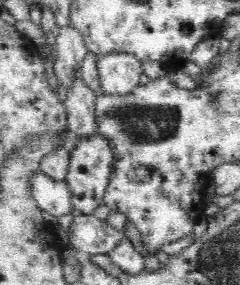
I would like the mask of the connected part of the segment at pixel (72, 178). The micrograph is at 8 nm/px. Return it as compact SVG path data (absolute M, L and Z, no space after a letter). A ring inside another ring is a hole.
M96 133L87 140L79 140L70 155L70 166L65 181L72 192L72 204L76 212L92 215L92 212L102 205L103 198L111 181L115 153L111 142L101 134Z

